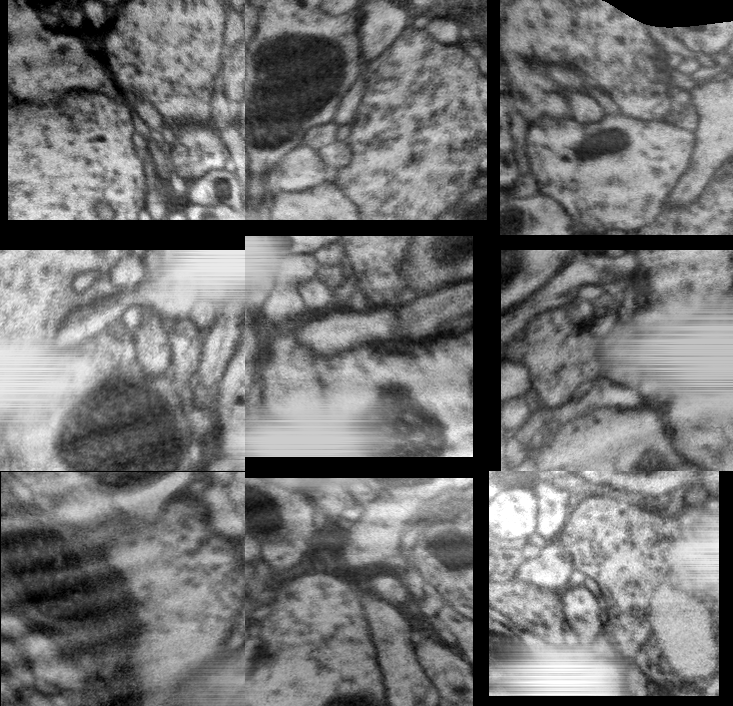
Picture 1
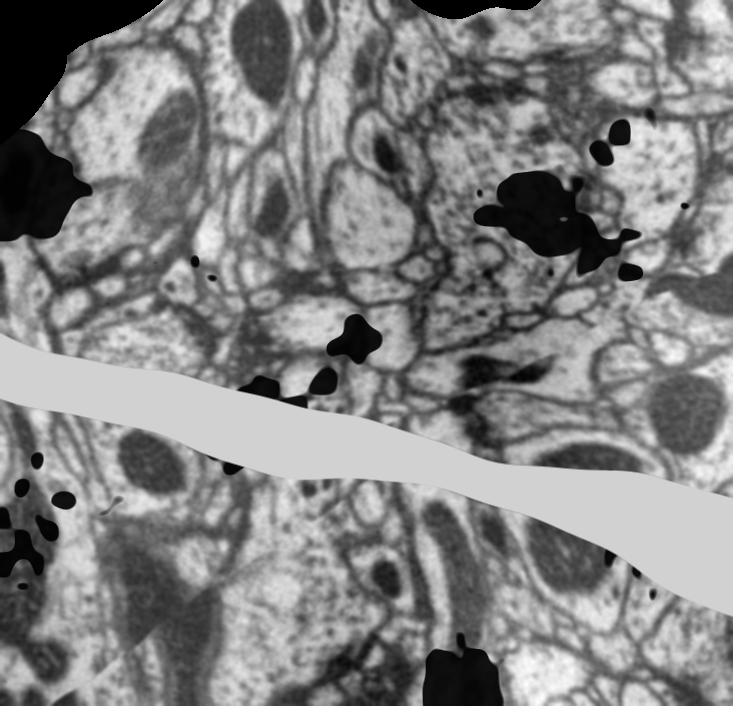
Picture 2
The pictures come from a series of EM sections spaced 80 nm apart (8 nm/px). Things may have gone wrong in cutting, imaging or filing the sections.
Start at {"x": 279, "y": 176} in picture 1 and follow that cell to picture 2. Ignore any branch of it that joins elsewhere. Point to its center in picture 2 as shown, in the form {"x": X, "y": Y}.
{"x": 377, "y": 146}

